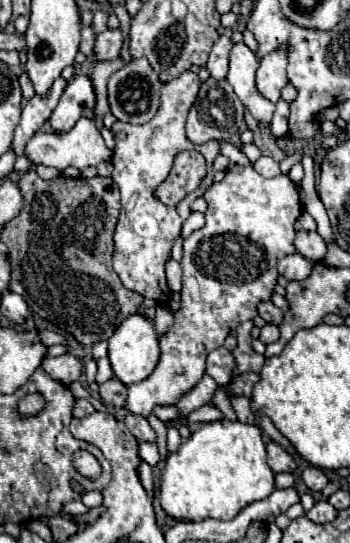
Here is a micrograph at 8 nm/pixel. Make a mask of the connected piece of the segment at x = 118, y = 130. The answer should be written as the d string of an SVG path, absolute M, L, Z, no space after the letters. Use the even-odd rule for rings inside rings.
M187 70L175 80L163 84L161 106L151 122L137 126L137 124L127 124L117 120L111 126L111 132L115 136L115 150L111 158L113 162L111 178L121 190L121 216L113 238L113 268L119 274L123 286L159 304L167 304L167 300L171 298L171 292L165 280L165 262L171 258L173 242L177 240L183 222L191 214L189 204L197 196L203 196L203 192L213 184L213 174L215 174L213 160L219 154L219 146L221 146L221 142L217 140L193 144L185 136L187 112L195 102L197 92L199 92L199 76ZM181 150L199 150L207 160L207 176L203 178L201 186L195 192L187 194L177 206L169 208L155 196L155 188L169 176L173 158Z

